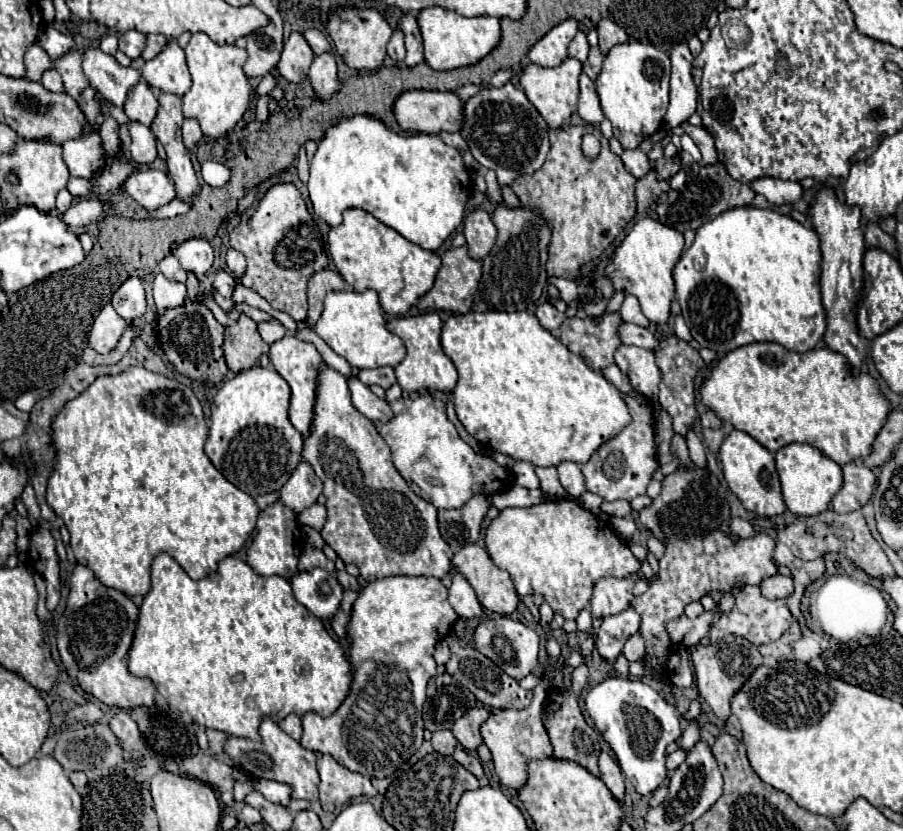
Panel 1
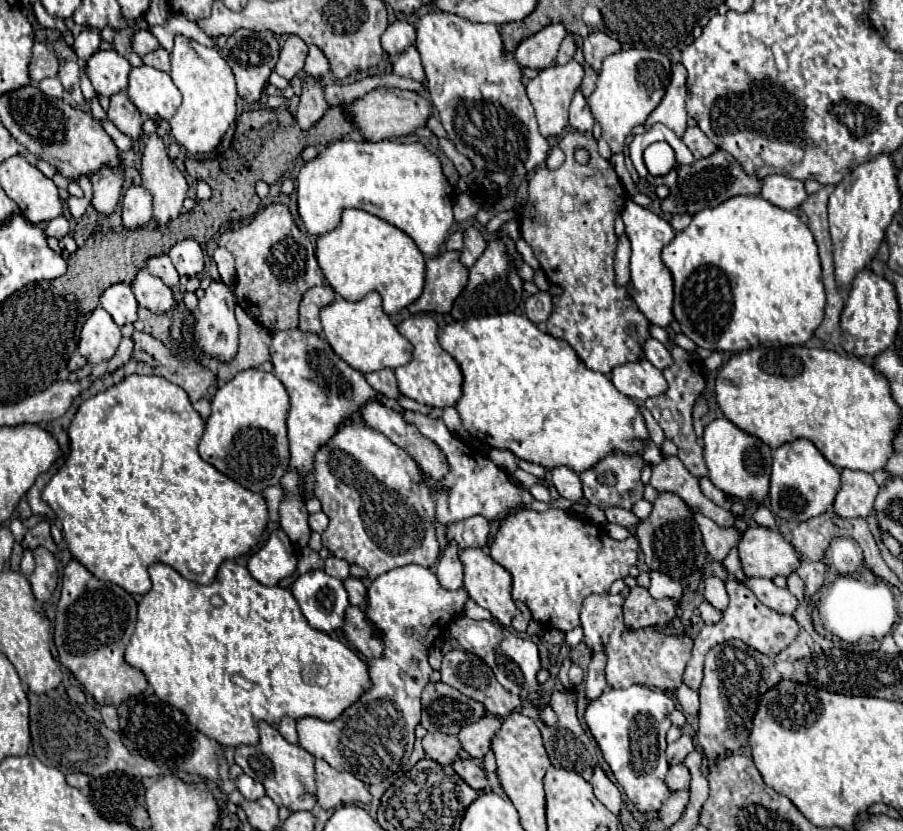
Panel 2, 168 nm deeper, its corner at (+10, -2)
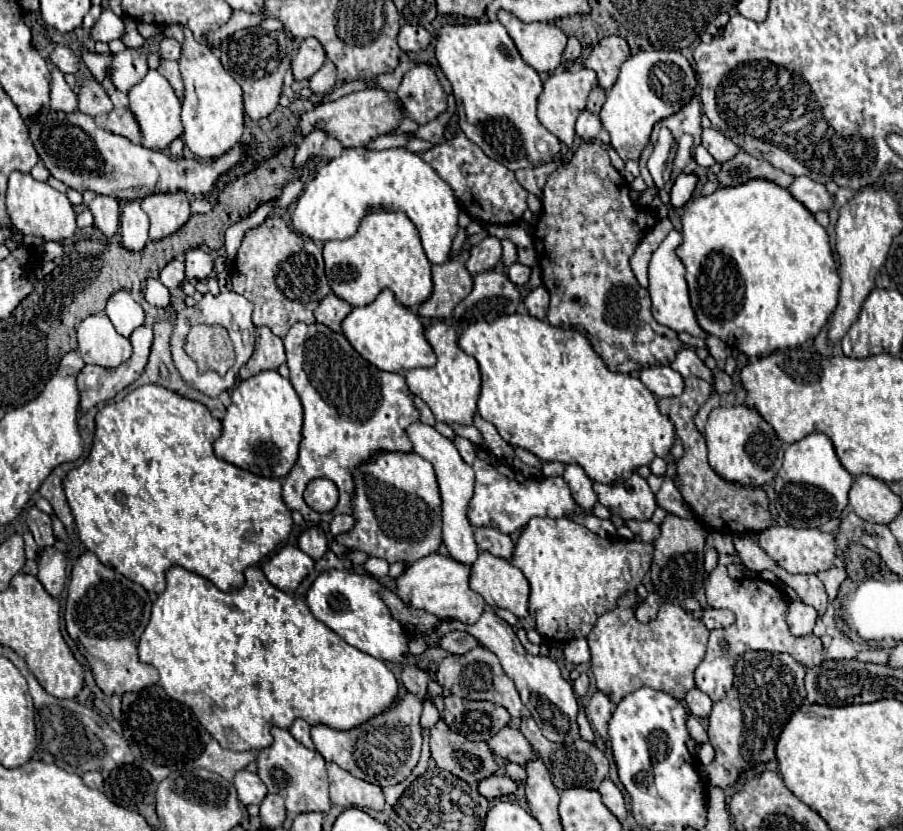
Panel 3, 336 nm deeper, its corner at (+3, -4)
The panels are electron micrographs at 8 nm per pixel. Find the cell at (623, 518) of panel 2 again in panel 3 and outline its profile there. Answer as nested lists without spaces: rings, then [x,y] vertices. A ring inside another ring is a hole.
[[[628,521],[628,527],[644,543],[654,543],[660,537],[660,527],[652,521]]]

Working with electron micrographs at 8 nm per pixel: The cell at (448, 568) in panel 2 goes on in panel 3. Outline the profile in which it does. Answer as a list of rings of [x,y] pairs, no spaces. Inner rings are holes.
[[[412,423],[408,427],[408,437],[414,445],[414,453],[418,453],[426,461],[430,461],[436,471],[440,493],[442,493],[442,523],[444,523],[442,539],[444,539],[444,545],[448,549],[450,557],[454,557],[456,561],[460,561],[464,565],[472,565],[478,557],[478,549],[476,549],[476,541],[474,541],[474,527],[470,525],[466,513],[468,513],[468,503],[474,493],[474,469],[460,457],[456,445],[450,439],[446,439],[444,435],[440,435],[430,425]]]

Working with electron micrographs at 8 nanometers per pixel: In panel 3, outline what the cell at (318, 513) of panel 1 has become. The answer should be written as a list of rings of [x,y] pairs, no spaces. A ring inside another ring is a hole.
[[[336,515],[332,521],[330,521],[330,533],[332,535],[340,535],[340,533],[346,533],[350,531],[354,525],[354,517],[352,515]]]

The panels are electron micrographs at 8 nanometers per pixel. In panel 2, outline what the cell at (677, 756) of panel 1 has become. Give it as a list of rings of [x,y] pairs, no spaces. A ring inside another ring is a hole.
[[[683,735],[681,739],[677,739],[675,743],[671,743],[667,747],[667,759],[671,765],[677,765],[677,763],[683,763],[687,753],[691,753],[691,751],[693,751],[693,741],[691,741],[691,737]]]

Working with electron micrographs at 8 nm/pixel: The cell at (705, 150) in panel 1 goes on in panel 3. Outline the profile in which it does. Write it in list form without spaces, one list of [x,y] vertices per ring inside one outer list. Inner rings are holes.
[[[712,127],[702,131],[702,145],[710,151],[710,155],[712,155],[718,163],[724,163],[724,161],[732,159],[732,157],[740,151],[740,147],[738,147],[732,139],[724,137],[720,131],[716,131],[716,129],[712,129]]]

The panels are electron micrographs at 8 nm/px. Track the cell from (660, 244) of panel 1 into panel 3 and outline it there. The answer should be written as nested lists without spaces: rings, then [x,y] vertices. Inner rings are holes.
[[[672,229],[650,259],[650,285],[648,285],[648,291],[650,291],[650,297],[652,297],[652,315],[660,325],[666,325],[676,333],[686,331],[694,337],[706,339],[708,333],[704,333],[704,329],[700,329],[700,325],[696,325],[696,313],[692,313],[688,285],[686,285],[686,279],[684,279],[686,269],[684,269],[680,257],[676,255],[676,247],[680,243],[682,243],[682,235],[676,229]]]

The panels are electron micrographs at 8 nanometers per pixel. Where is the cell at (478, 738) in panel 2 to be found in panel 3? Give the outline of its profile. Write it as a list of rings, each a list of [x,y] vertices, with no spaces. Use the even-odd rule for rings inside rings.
[[[504,727],[498,735],[494,735],[490,741],[490,751],[496,757],[508,759],[510,763],[518,763],[518,765],[526,765],[528,761],[532,761],[534,757],[534,749],[528,743],[528,739],[514,727]]]

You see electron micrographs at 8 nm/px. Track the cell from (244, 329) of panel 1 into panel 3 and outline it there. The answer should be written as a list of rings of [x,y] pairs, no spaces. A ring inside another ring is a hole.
[[[256,327],[256,349],[250,361],[240,369],[240,379],[248,379],[266,369],[278,369],[286,363],[284,343],[268,327]]]

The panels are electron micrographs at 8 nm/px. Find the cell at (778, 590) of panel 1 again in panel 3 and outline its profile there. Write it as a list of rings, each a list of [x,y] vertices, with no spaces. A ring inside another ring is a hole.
[[[794,599],[794,601],[790,601],[786,621],[788,621],[790,633],[794,637],[806,637],[806,635],[812,635],[812,629],[814,629],[814,625],[818,621],[818,613],[816,613],[814,607]]]

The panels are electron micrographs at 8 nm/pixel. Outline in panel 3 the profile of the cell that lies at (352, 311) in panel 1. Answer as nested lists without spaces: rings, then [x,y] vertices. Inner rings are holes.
[[[384,289],[374,303],[366,307],[356,307],[350,311],[350,315],[342,323],[342,331],[352,343],[352,347],[372,365],[376,365],[382,371],[392,371],[404,375],[410,369],[416,367],[432,367],[436,363],[434,349],[430,347],[426,335],[424,335],[424,325],[420,317],[396,303],[394,293],[390,289]]]

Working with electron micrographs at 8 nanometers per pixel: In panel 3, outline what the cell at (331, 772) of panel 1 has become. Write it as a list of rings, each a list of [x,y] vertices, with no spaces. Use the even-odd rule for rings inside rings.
[[[328,763],[330,799],[342,807],[370,807],[374,811],[384,809],[382,789],[374,783],[366,783],[352,773],[340,769],[336,763]]]

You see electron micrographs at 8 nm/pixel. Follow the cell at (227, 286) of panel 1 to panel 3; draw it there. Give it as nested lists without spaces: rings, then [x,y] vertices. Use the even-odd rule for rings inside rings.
[[[222,291],[220,295],[206,293],[194,307],[184,307],[184,309],[176,315],[176,325],[174,325],[174,331],[172,331],[172,337],[170,337],[172,359],[174,359],[174,365],[176,365],[178,373],[180,373],[180,377],[182,377],[188,385],[196,387],[196,391],[200,391],[200,393],[204,393],[204,395],[208,395],[208,397],[218,397],[222,391],[226,391],[226,389],[230,389],[230,387],[236,385],[236,377],[238,377],[240,367],[242,367],[242,365],[252,357],[252,353],[254,353],[254,341],[256,341],[256,339],[254,339],[252,309],[254,309],[254,307],[252,307],[252,303],[250,303],[246,297],[240,297],[240,295],[234,293],[234,291]],[[202,321],[208,321],[208,323],[212,323],[212,325],[222,325],[222,327],[226,327],[226,329],[228,329],[228,335],[230,335],[230,339],[232,339],[232,343],[234,343],[236,361],[234,361],[232,369],[228,369],[228,373],[226,373],[224,377],[218,377],[218,379],[198,379],[198,373],[186,367],[188,357],[186,357],[186,353],[184,353],[184,339],[186,339],[190,327],[192,327],[192,325],[198,325],[198,323],[202,323]]]

